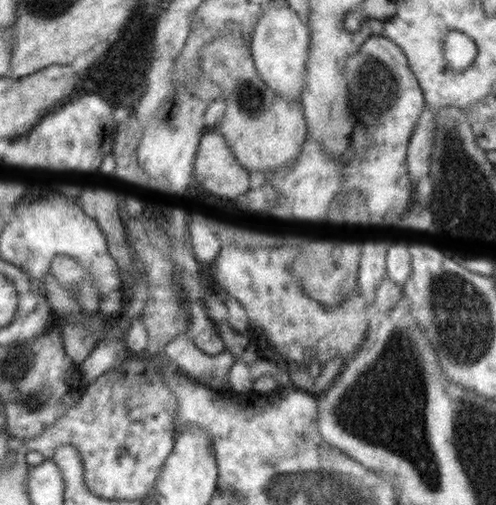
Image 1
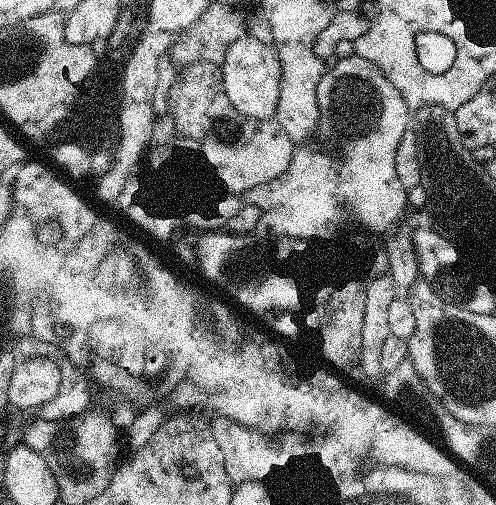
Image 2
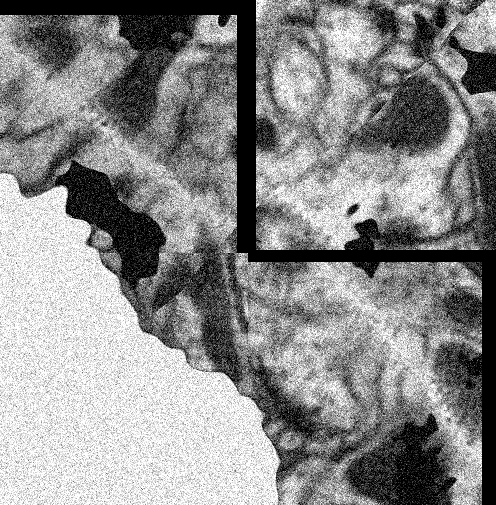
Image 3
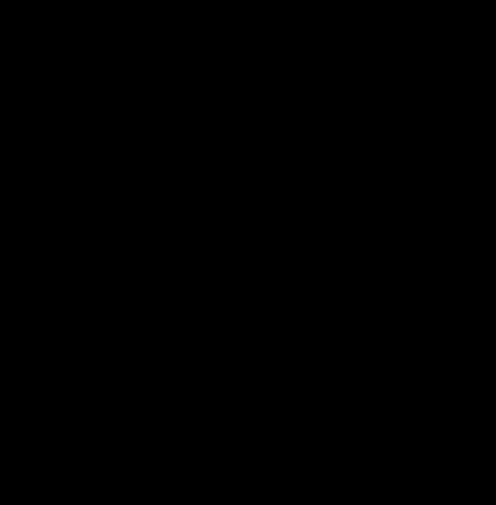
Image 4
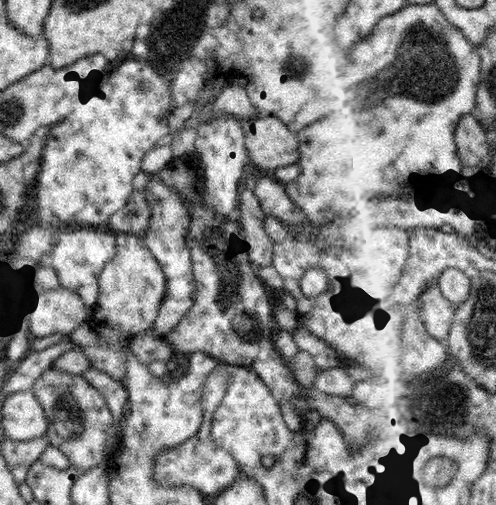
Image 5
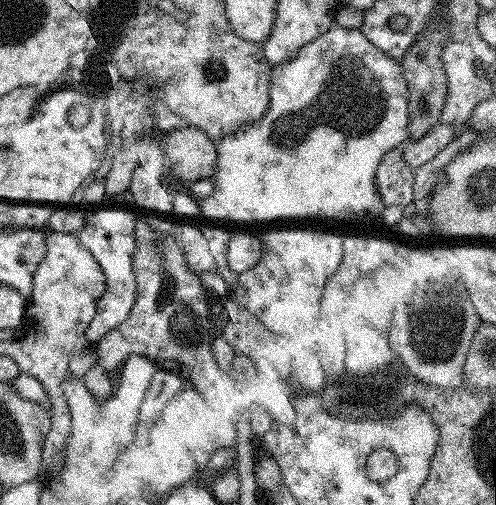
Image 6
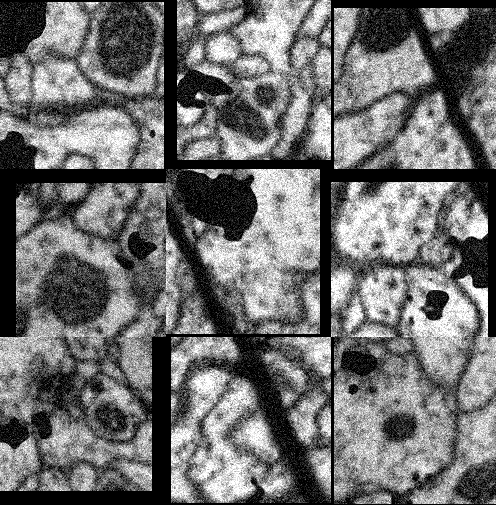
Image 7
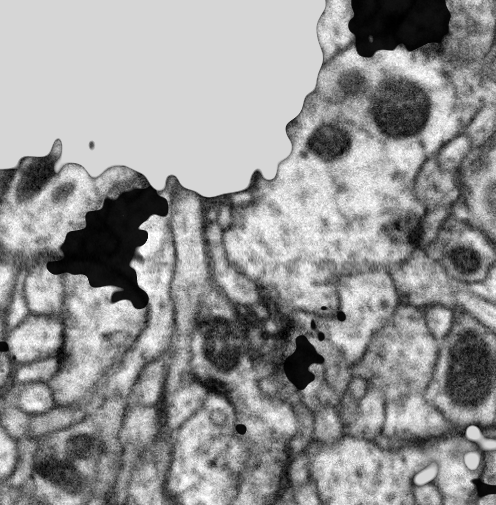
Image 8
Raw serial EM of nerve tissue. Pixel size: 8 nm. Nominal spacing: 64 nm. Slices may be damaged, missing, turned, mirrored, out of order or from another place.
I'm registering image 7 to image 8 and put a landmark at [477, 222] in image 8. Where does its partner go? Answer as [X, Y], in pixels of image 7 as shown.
[124, 380]

